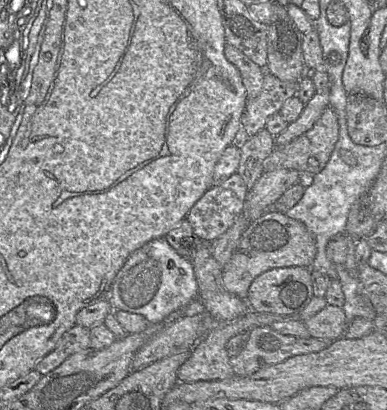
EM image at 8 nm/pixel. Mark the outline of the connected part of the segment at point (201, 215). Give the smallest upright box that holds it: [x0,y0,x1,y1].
[186,173,248,242]

